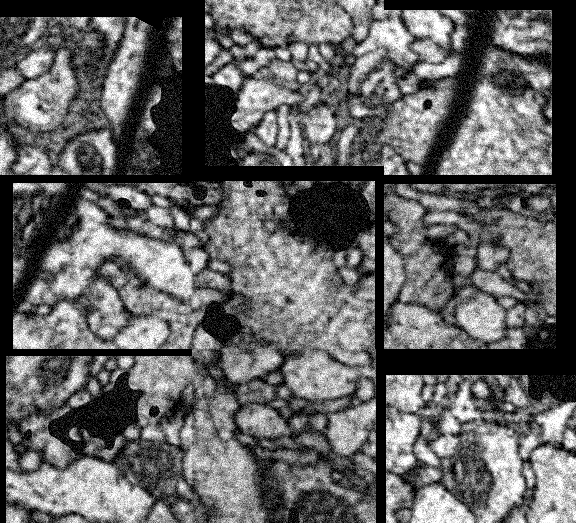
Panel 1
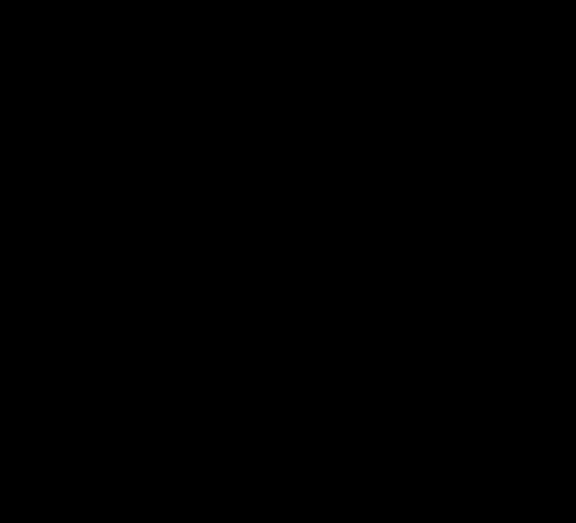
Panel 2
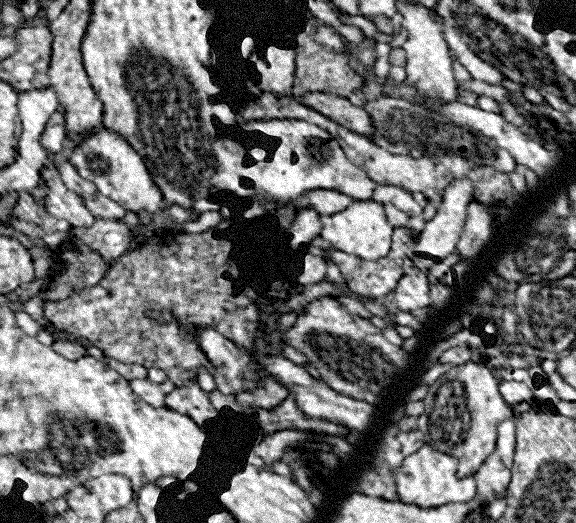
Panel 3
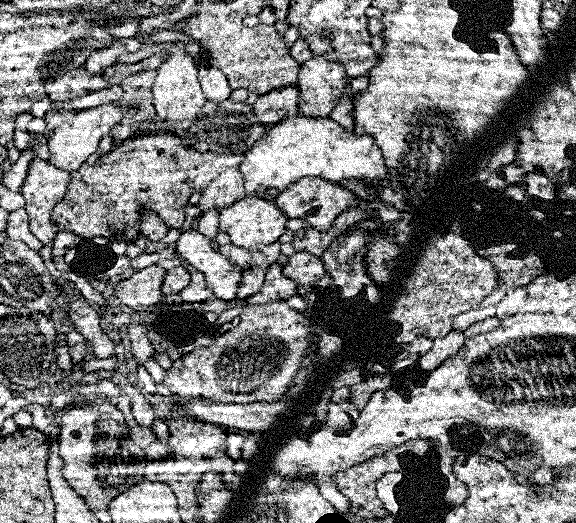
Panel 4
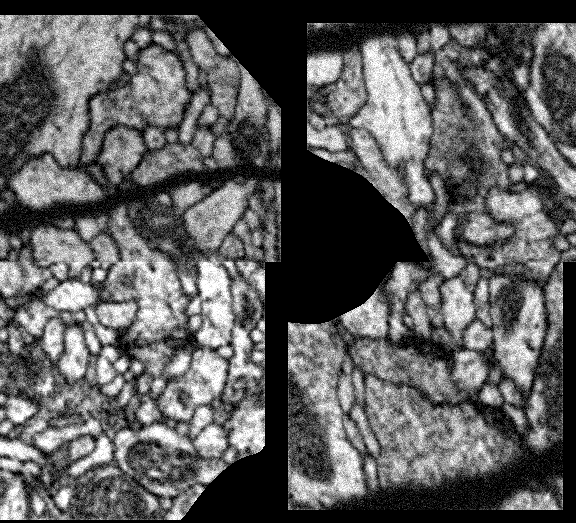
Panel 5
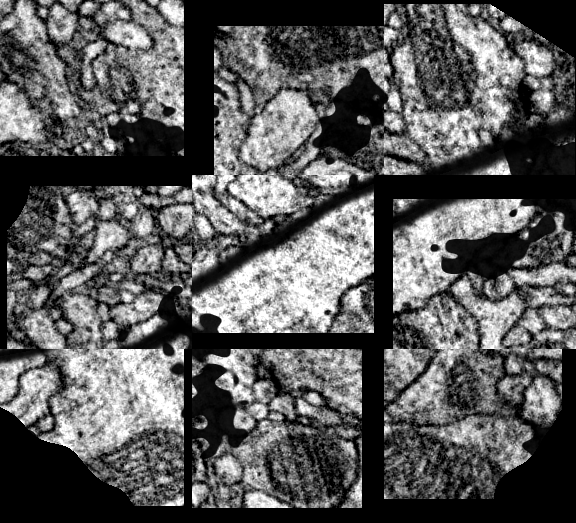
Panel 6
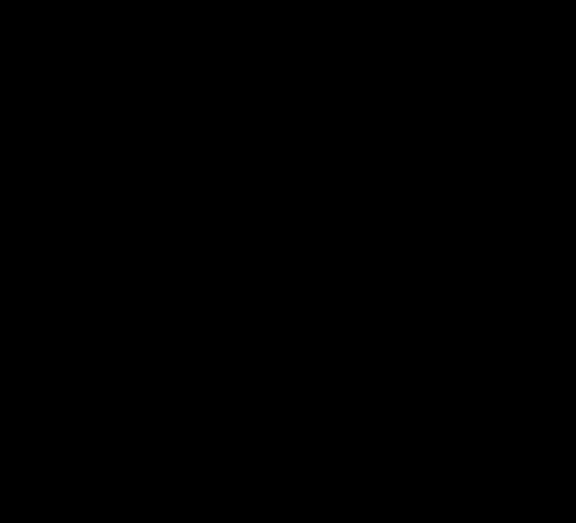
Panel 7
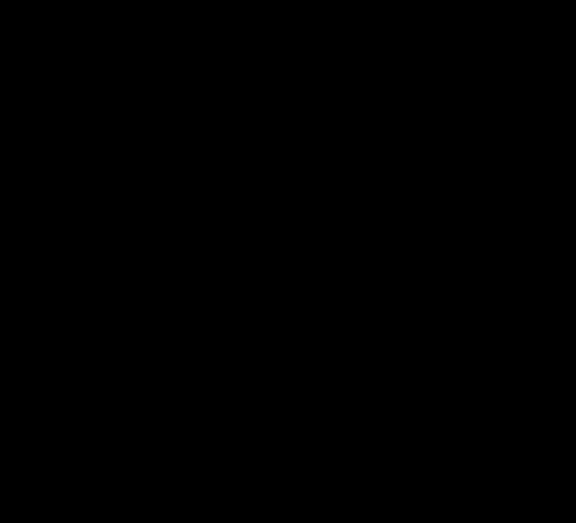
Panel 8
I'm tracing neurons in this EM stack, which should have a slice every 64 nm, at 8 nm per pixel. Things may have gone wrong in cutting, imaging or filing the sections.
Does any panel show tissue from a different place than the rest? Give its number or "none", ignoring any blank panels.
none

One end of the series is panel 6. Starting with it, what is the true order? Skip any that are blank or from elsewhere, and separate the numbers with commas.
6, 1, 4, 5, 3

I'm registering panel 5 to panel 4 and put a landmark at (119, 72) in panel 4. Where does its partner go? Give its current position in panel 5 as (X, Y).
(252, 254)

